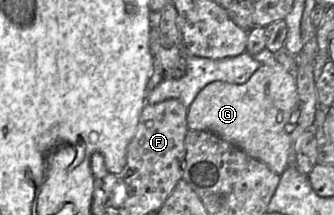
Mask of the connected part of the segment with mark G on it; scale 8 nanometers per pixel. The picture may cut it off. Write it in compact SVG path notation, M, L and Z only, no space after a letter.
M278 62L262 65L243 84L214 81L206 85L188 107L187 127L217 134L281 175L288 166L296 95L295 74Z

